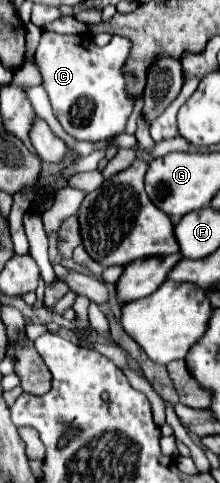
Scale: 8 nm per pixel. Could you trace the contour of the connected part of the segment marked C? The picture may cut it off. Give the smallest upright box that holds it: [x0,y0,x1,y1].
[35,32,133,142]

